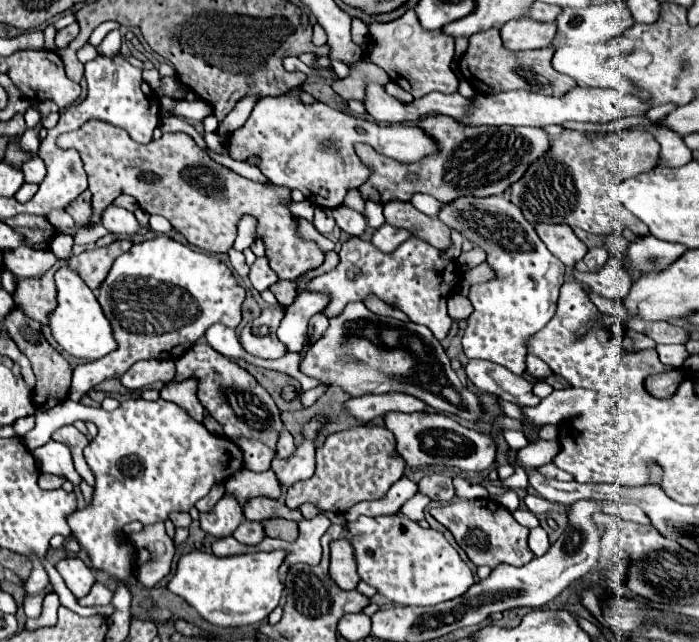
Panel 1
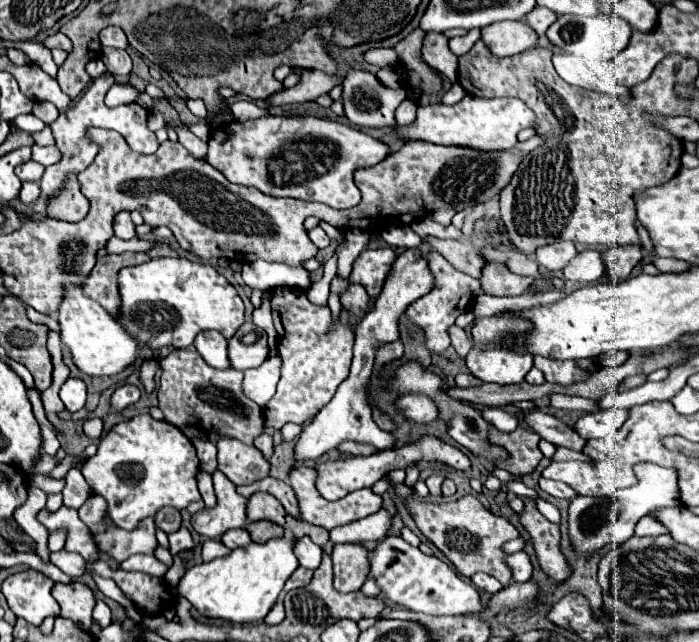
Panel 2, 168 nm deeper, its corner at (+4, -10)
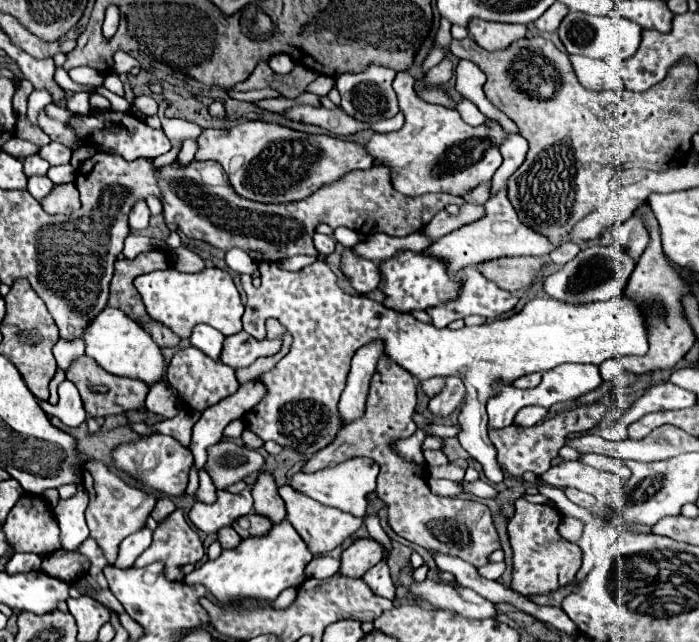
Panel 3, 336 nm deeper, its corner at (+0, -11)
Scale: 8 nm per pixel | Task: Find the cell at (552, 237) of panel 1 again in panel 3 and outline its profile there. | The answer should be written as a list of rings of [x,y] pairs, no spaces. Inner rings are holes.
[[[561,244],[561,246],[559,246],[557,250],[553,250],[549,256],[551,256],[551,260],[553,260],[555,264],[563,266],[563,264],[567,264],[569,260],[573,260],[579,252],[581,252],[581,246],[579,246],[579,244]]]

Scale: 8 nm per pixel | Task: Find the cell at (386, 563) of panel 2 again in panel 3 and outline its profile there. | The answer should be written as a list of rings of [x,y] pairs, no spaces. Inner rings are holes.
[[[409,566],[399,576],[401,584],[405,588],[409,588],[413,594],[429,600],[431,606],[461,614],[465,618],[493,618],[495,616],[495,604],[485,600],[477,592],[473,592],[469,588],[461,588],[461,586],[447,586],[437,580],[413,582],[411,574],[413,574],[413,568]]]

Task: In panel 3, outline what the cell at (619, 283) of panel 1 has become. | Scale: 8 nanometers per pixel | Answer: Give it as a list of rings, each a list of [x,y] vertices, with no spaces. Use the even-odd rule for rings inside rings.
[[[633,214],[629,220],[625,220],[623,224],[619,224],[613,230],[613,236],[619,244],[623,244],[629,252],[629,256],[633,260],[639,260],[641,252],[647,248],[649,244],[649,230],[645,228],[645,220],[637,214]]]

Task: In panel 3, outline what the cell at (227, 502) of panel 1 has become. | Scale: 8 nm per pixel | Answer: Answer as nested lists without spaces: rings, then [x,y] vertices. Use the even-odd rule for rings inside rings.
[[[247,486],[245,492],[241,492],[241,494],[231,494],[231,492],[219,490],[217,502],[213,502],[213,504],[195,502],[189,512],[189,518],[199,530],[211,534],[223,526],[233,524],[237,518],[249,514],[251,510],[253,510],[251,486]]]

